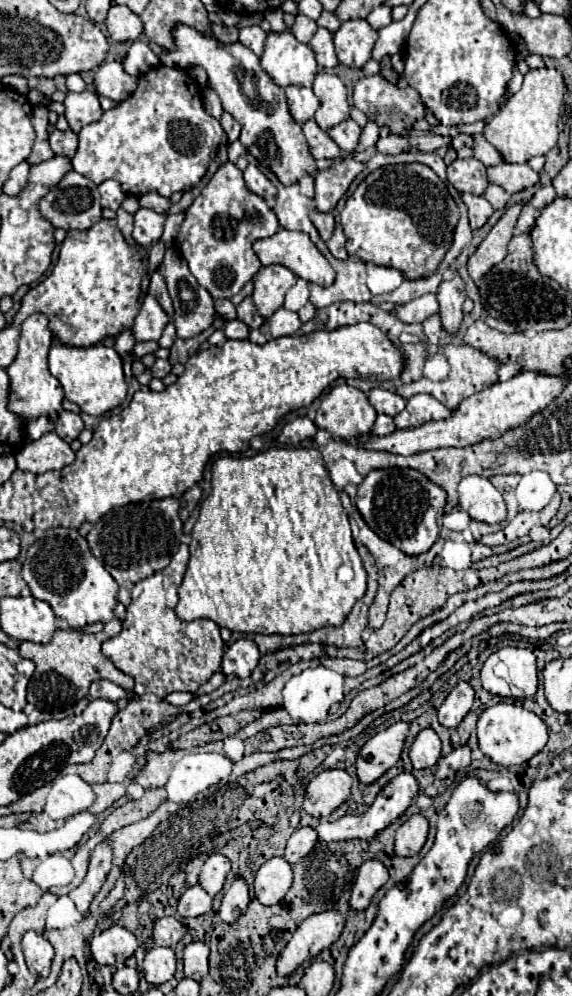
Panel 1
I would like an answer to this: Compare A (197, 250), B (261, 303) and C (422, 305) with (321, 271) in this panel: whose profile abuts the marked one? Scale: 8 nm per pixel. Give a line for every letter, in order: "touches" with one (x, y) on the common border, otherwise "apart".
A: touches (260, 239)
B: touches (282, 265)
C: apart

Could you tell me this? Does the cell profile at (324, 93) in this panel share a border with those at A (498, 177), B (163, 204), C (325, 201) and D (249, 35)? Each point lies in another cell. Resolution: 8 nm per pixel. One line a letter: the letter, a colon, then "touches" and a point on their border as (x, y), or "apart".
A: apart
B: apart
C: apart
D: apart

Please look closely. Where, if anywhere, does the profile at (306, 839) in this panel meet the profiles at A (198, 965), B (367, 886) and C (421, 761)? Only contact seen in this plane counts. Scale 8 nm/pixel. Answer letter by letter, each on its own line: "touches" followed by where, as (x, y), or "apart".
A: apart
B: apart
C: apart

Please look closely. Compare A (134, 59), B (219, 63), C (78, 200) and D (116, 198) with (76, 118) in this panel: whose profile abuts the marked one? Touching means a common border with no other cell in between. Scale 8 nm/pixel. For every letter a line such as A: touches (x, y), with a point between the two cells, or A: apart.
A: apart
B: apart
C: apart
D: apart

